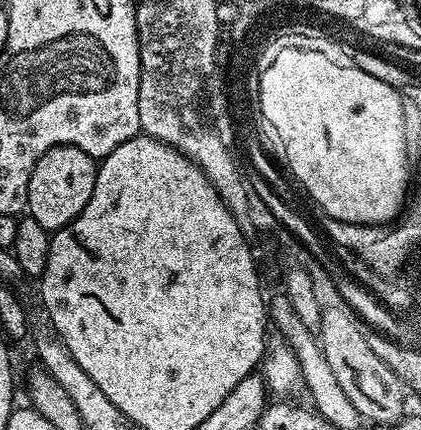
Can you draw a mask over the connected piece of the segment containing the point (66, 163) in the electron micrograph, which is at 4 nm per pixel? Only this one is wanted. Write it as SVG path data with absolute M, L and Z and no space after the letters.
M73 145L49 149L37 161L33 177L29 177L26 214L38 221L48 233L60 231L79 216L89 197L93 197L96 170L96 160Z

